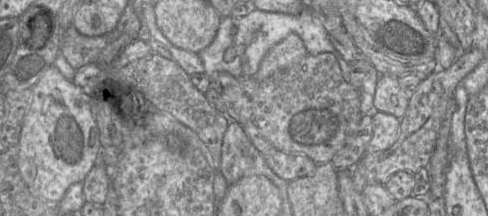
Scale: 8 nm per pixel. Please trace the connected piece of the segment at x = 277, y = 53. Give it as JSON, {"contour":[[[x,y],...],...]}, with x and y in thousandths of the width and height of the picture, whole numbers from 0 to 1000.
{"contour":[[[596,153],[545,245],[520,361],[535,380],[570,324],[600,301],[629,255],[619,181],[609,157]]]}

